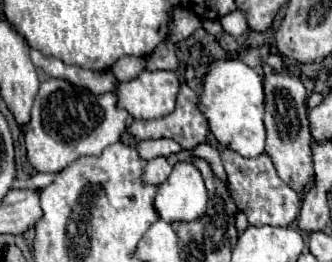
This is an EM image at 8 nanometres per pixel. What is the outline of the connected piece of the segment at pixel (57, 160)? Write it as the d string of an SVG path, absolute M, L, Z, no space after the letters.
M48 78L40 84L32 106L32 120L26 128L28 162L36 172L60 172L76 162L76 158L102 154L104 148L120 140L126 130L126 118L128 112L116 106L114 94L94 96L66 80Z

